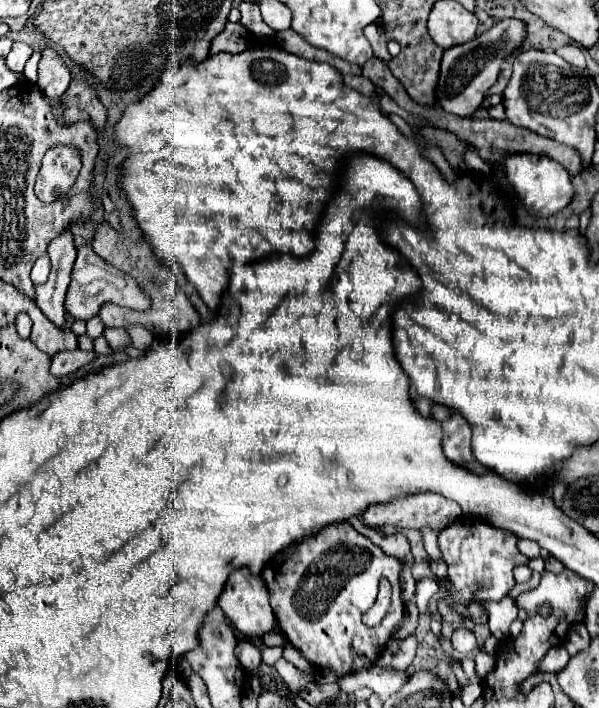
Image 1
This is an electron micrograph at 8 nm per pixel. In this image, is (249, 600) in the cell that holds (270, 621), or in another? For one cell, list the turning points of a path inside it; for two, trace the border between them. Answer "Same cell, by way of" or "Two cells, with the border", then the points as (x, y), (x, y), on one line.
Same cell, by way of (258, 611)

